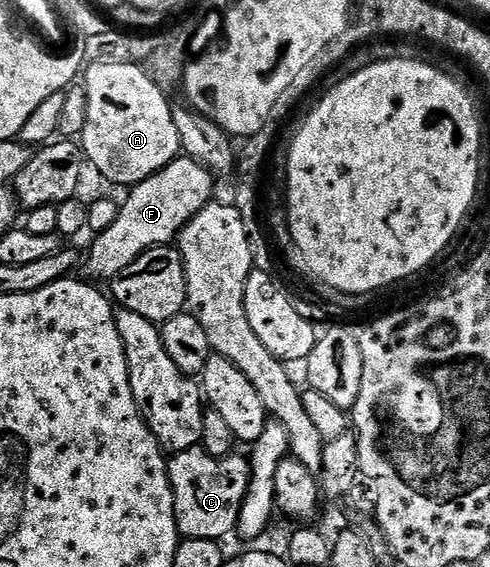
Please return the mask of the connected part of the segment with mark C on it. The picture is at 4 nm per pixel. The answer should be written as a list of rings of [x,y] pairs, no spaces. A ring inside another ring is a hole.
[[[202,447],[171,454],[168,478],[174,491],[176,526],[184,539],[220,541],[227,533],[237,532],[238,515],[250,487],[251,464],[233,451],[227,457],[215,457]]]

